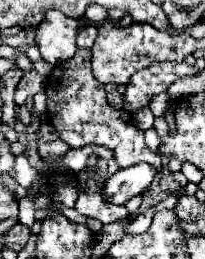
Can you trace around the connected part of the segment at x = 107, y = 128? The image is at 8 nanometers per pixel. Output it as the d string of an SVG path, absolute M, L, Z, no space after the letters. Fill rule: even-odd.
M77 50L73 60L67 60L65 64L55 66L51 74L47 76L45 92L47 92L49 124L59 132L59 138L69 148L97 144L113 152L119 168L129 168L139 162L145 162L153 166L155 172L161 170L163 162L155 152L147 148L143 140L143 130L137 128L133 114L129 114L127 110L117 110L109 106L103 84L97 84L97 80L91 74L91 50Z

